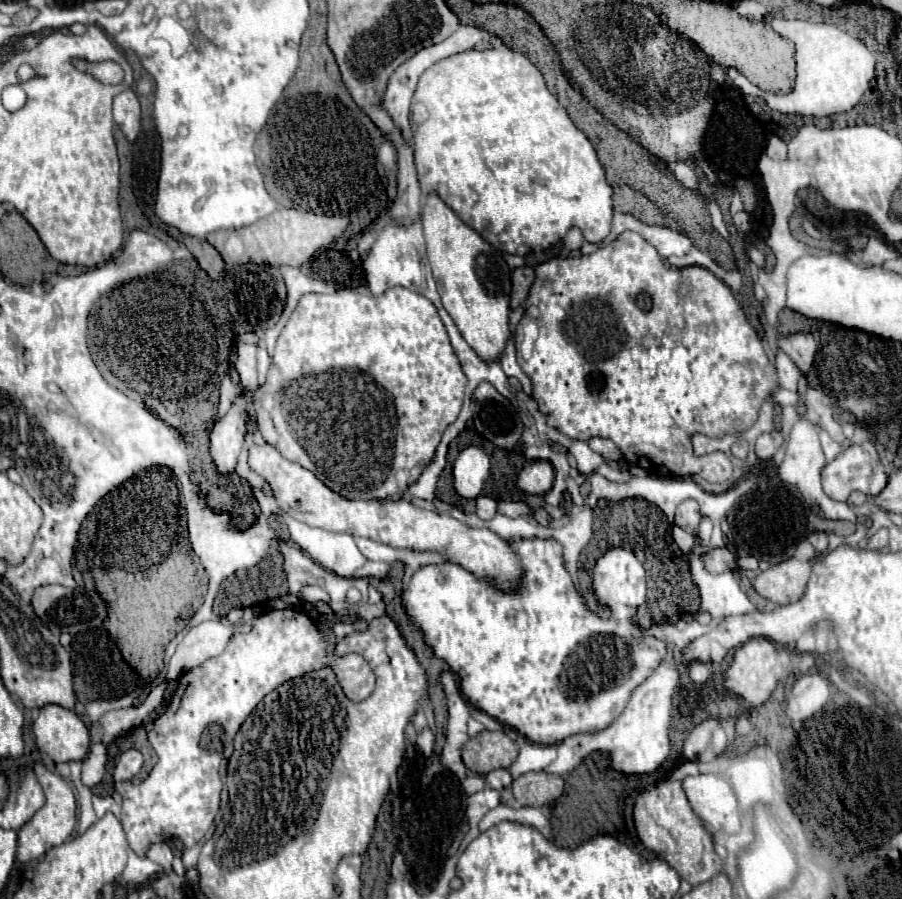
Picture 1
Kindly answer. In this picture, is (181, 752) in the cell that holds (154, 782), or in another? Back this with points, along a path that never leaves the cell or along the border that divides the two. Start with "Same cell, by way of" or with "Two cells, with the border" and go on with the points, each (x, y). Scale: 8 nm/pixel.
Same cell, by way of (164, 766)

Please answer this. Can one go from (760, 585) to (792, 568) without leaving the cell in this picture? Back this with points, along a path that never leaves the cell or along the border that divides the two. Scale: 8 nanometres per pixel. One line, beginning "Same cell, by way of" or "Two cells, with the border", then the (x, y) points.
Same cell, by way of (777, 573)

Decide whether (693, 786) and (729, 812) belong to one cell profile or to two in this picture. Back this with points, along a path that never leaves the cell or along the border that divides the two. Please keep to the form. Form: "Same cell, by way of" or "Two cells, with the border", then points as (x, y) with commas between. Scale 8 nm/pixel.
Same cell, by way of (712, 793)

